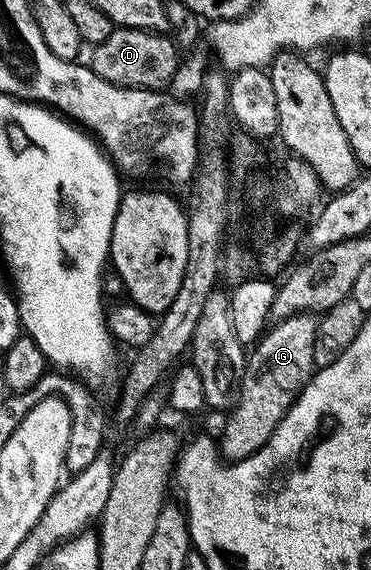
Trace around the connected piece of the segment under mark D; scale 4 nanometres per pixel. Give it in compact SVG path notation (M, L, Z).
M118 27L112 28L109 39L94 46L90 52L91 70L101 79L120 85L122 89L166 90L181 62L180 52L170 36Z

